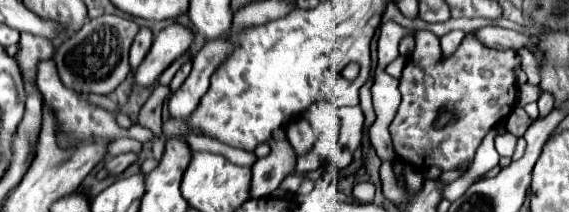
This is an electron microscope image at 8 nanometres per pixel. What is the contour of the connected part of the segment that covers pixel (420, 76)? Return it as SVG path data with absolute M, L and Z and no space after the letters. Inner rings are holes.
M418 30L415 33L415 49L407 57L399 79L403 101L389 127L397 153L409 157L409 161L421 163L423 167L435 165L443 171L459 169L465 161L471 161L487 131L495 123L503 121L515 107L517 67L521 67L517 51L485 47L473 35L465 35L455 53L443 57L439 37L428 30ZM443 105L455 107L459 117L445 129L431 129L431 119L435 119L437 109Z

